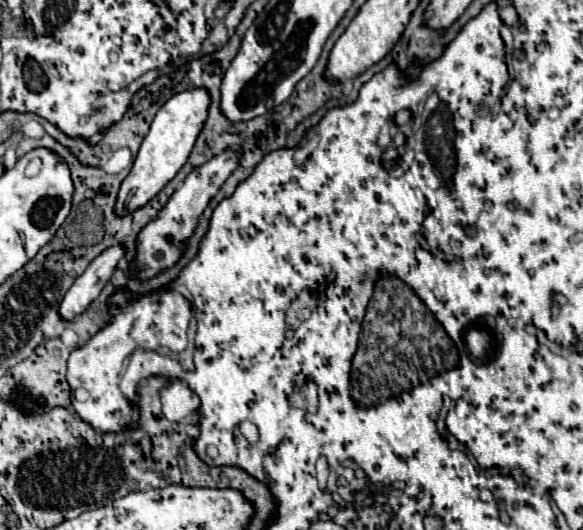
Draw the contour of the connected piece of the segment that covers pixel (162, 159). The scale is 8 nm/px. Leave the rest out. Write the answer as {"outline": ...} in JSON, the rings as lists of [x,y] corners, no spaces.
{"outline":[[[206,88],[184,90],[180,94],[174,94],[170,100],[162,104],[138,150],[130,174],[122,182],[122,188],[118,192],[118,204],[116,204],[118,214],[128,214],[144,206],[178,174],[178,170],[188,160],[188,154],[194,148],[194,142],[208,118],[208,106],[210,106],[210,94],[206,92]]]}

